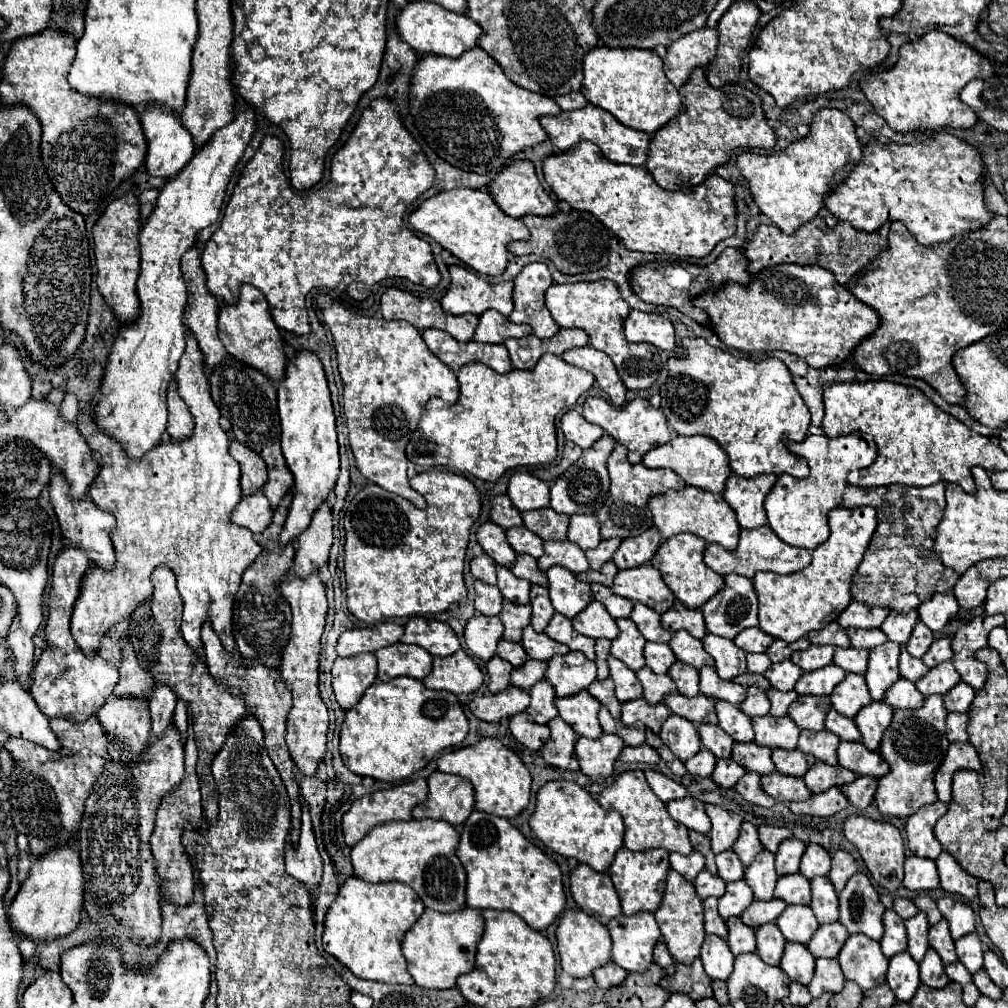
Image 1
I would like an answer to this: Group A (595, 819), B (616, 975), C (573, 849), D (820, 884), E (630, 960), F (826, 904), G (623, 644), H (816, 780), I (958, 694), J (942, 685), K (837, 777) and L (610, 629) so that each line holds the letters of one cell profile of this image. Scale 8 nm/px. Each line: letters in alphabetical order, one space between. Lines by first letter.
A C
B
D F
E
G
H K
I
J
L

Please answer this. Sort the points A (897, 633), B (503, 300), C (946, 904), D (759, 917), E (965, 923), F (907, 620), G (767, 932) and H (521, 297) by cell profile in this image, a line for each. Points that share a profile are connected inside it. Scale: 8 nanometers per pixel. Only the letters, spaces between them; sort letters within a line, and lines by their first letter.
A F
B
C E
D
G
H

